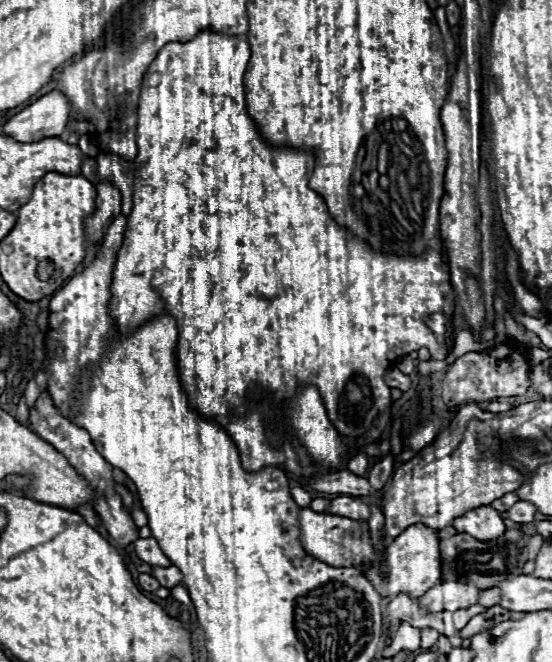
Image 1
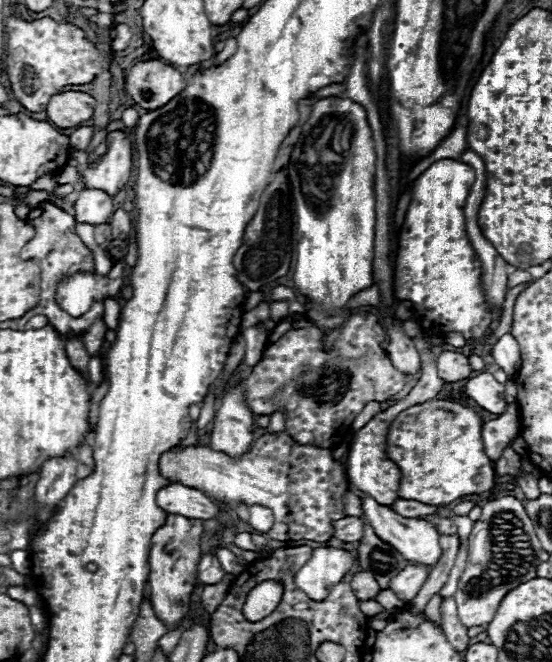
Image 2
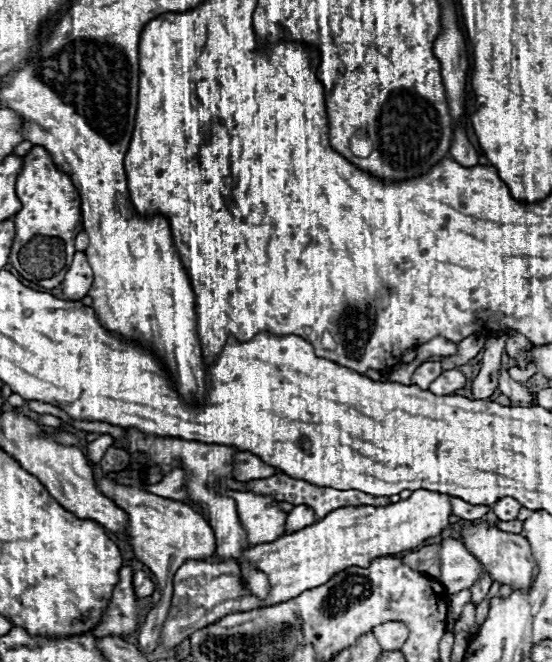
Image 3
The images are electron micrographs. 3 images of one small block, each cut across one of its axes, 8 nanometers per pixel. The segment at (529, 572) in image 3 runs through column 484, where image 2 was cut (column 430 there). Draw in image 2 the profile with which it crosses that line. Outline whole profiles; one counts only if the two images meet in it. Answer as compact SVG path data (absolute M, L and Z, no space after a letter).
M362 498L362 510L364 510L368 522L372 524L374 532L378 534L378 538L386 540L392 548L396 548L402 556L406 556L408 562L424 564L428 568L434 568L438 564L438 560L442 558L442 548L438 544L438 536L440 534L430 522L420 520L420 518L404 518L404 516L396 514L394 510L390 510L388 506L378 504L372 498Z

